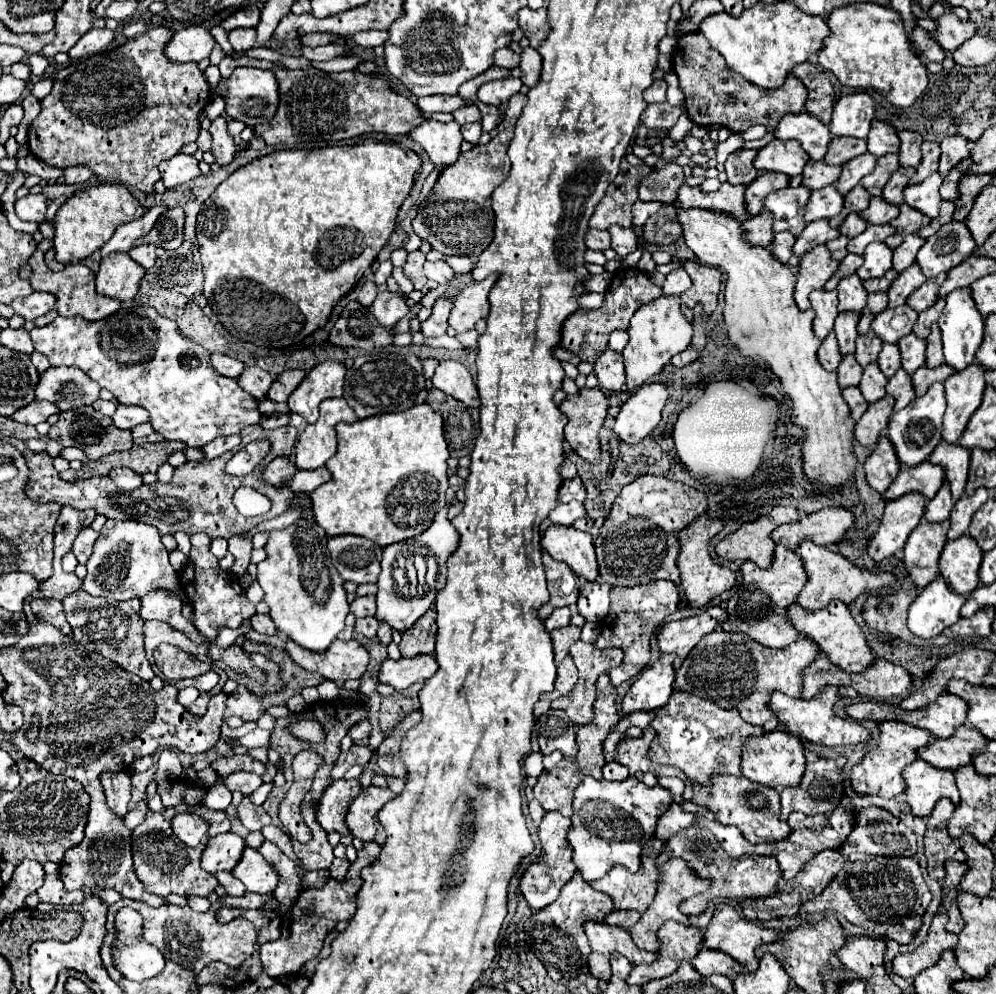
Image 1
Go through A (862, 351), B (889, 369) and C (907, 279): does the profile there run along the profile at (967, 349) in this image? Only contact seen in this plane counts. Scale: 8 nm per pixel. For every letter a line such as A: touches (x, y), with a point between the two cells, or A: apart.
A: apart
B: apart
C: apart

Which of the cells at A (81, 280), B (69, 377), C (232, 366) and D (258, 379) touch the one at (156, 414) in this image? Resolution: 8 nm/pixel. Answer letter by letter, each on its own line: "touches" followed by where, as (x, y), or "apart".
A: touches (90, 320)
B: touches (81, 370)
C: touches (217, 372)
D: touches (245, 390)

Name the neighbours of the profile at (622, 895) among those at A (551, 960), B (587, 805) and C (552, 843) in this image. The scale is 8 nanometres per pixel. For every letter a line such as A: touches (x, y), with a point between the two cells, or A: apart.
A: touches (603, 892)
B: touches (625, 867)
C: apart

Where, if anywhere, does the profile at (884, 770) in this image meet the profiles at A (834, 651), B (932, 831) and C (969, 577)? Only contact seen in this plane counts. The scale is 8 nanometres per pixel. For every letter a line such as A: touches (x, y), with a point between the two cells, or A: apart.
A: apart
B: apart
C: apart

